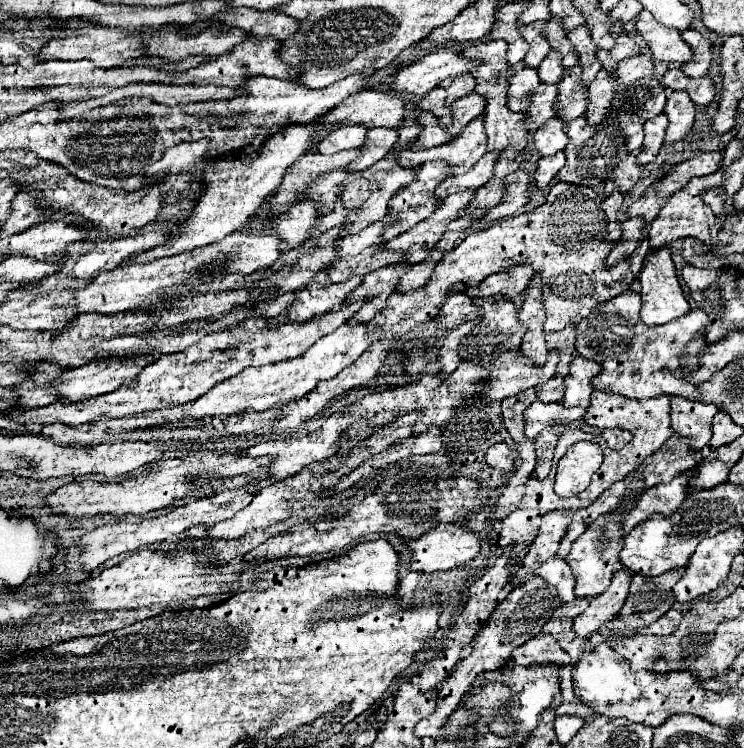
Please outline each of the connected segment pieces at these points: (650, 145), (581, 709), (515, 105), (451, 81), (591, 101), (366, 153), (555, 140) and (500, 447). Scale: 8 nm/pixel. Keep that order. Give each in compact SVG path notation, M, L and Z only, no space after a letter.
M664 114L644 122L644 144L642 144L642 152L636 156L636 164L648 164L654 162L656 154L662 148L662 140L664 140L664 132L666 132L668 120Z
M572 664L570 666L560 666L560 686L562 686L562 706L556 708L558 714L572 714L572 716L580 716L582 720L588 720L594 716L594 712L582 704L576 696L574 696L574 688L572 688Z
M522 68L522 70L518 70L512 76L510 86L508 86L508 96L506 96L508 98L506 100L508 108L512 112L520 112L520 108L524 108L524 104L528 104L526 94L532 88L536 88L538 84L540 84L540 80L538 80L538 72L534 68Z
M462 74L462 76L454 76L454 78L448 78L448 80L442 80L438 86L446 90L444 104L450 106L454 100L472 94L474 84L476 84L476 80L470 74Z
M600 70L596 80L588 86L588 108L584 116L588 118L590 126L596 126L606 118L608 108L612 104L614 88L616 88L616 78L606 70Z
M372 128L372 130L368 130L366 142L360 148L360 156L354 162L346 164L344 170L346 172L366 170L368 166L382 160L390 152L390 148L394 146L396 140L398 140L398 132L394 128Z
M560 118L548 120L542 128L534 132L534 150L538 150L542 158L564 150L566 144L568 144L568 136L564 134L564 124Z
M494 444L484 452L484 462L498 470L512 470L514 468L514 456L512 450L506 444Z

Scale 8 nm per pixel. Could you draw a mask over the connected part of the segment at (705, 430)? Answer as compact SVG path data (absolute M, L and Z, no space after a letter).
M680 396L672 398L672 430L692 440L692 450L708 444L710 420L716 414L716 406L700 400L686 400Z

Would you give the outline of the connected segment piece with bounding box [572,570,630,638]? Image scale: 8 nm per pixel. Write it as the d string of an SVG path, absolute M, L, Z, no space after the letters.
M618 570L608 590L592 598L590 606L572 622L572 630L576 632L576 636L590 638L594 632L606 628L606 624L620 614L620 608L624 606L628 596L628 586L630 574L626 574L626 570Z

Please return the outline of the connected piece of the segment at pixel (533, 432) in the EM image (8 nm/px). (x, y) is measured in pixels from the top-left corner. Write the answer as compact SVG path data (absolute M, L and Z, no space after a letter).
M534 400L524 410L524 436L536 438L544 428L552 424L570 424L584 416L584 408L564 408L562 404L544 404Z

